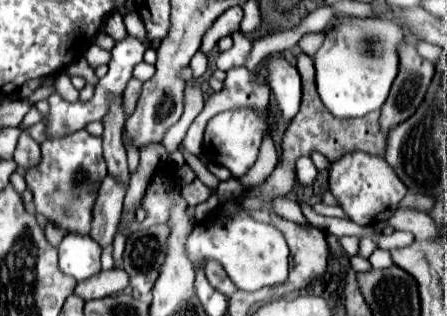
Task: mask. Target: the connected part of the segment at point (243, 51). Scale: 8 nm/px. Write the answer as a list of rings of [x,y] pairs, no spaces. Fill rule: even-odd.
[[[235,32],[235,34],[233,34],[233,42],[235,42],[233,48],[231,48],[229,52],[219,54],[219,58],[217,58],[217,68],[223,70],[223,72],[227,72],[229,68],[245,66],[247,58],[249,58],[249,52],[251,52],[251,48],[253,48],[251,40],[245,38],[241,32]]]

